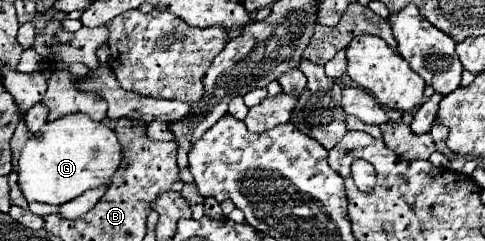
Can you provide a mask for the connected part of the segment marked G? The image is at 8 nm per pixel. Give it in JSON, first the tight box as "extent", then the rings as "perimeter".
{"extent":[17,113,123,205],"perimeter":[[[73,113],[53,123],[45,123],[23,147],[19,155],[17,183],[29,203],[63,205],[83,191],[109,181],[123,163],[123,149],[113,129],[89,119],[89,115]]]}

